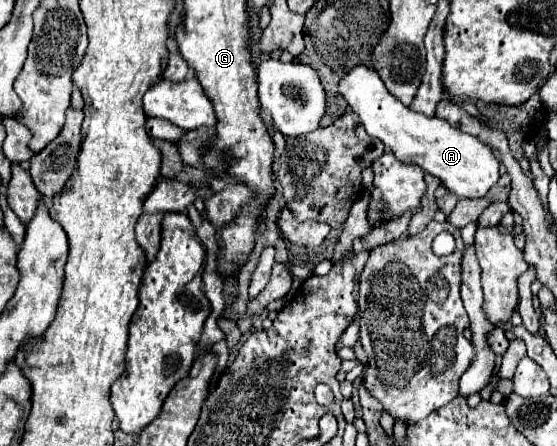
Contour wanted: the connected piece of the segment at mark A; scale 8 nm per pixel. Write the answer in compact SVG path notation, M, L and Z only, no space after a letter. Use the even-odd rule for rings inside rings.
M359 65L339 81L339 93L345 97L349 109L359 115L365 131L371 137L383 141L385 149L391 149L399 161L415 163L423 171L439 177L443 185L455 193L459 199L479 199L485 197L491 187L499 181L499 161L493 151L459 129L453 129L447 121L439 117L425 117L405 107L395 95L391 95L377 75L375 69Z

